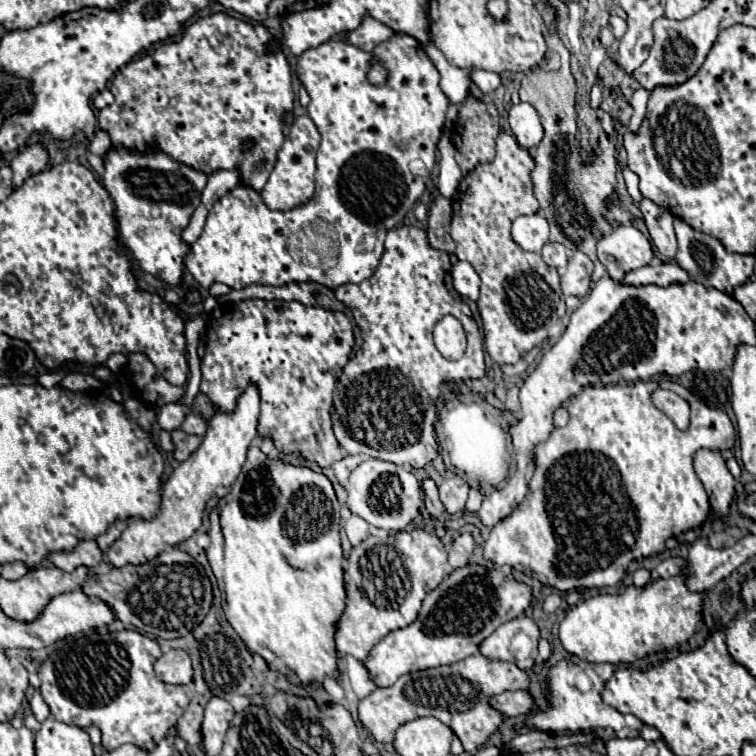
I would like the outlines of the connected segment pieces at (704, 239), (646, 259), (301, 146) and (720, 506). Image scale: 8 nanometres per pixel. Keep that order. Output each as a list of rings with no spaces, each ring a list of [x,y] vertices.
[[[675,217],[675,235],[677,235],[677,243],[679,243],[675,263],[681,269],[685,269],[693,281],[703,283],[705,287],[715,287],[727,295],[733,295],[735,287],[743,285],[753,275],[753,265],[755,265],[753,255],[727,253],[725,247],[721,245],[721,241],[691,229],[685,221],[679,221],[677,217]]]
[[[619,225],[611,235],[597,243],[597,255],[613,281],[621,283],[629,271],[651,263],[653,247],[633,225]]]
[[[309,115],[297,117],[293,121],[291,133],[285,137],[285,145],[281,147],[281,151],[277,155],[277,165],[275,165],[265,189],[261,191],[261,197],[269,209],[287,211],[287,209],[305,205],[313,197],[313,193],[315,193],[315,169],[317,169],[315,155],[319,149],[319,141],[321,141],[319,131]]]
[[[709,449],[697,451],[695,453],[695,473],[701,479],[709,495],[709,503],[711,503],[715,519],[727,521],[729,507],[735,495],[735,479],[725,467],[721,453],[715,453]]]

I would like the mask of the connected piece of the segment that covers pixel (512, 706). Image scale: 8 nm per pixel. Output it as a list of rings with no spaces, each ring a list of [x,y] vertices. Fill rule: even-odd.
[[[507,691],[501,693],[499,697],[495,697],[495,701],[491,701],[491,705],[495,705],[495,709],[517,717],[517,715],[529,715],[531,711],[537,709],[537,703],[533,699],[533,695],[529,691]]]

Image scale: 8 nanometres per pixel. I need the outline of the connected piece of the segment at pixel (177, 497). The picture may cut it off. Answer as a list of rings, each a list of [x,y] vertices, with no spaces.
[[[249,385],[245,393],[239,397],[237,409],[229,415],[217,413],[211,419],[209,431],[205,433],[199,449],[187,461],[183,461],[165,481],[159,517],[155,517],[153,521],[139,519],[127,521],[129,527],[123,531],[121,539],[115,541],[115,545],[111,545],[111,549],[107,551],[107,559],[113,567],[123,567],[127,563],[131,565],[149,563],[167,547],[175,547],[187,541],[201,527],[205,505],[211,497],[215,497],[215,487],[219,487],[221,483],[235,483],[241,465],[245,463],[249,443],[257,435],[257,417],[259,417],[259,389],[255,385]]]

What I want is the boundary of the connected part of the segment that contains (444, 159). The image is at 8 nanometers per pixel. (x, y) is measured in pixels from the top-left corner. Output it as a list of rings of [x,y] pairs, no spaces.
[[[447,135],[441,137],[441,141],[439,141],[437,147],[439,147],[439,151],[441,151],[441,163],[439,163],[439,181],[437,181],[437,187],[439,187],[439,191],[441,191],[443,197],[451,199],[451,197],[455,195],[455,191],[457,191],[459,181],[463,179],[463,175],[461,175],[459,165],[457,165],[455,159],[453,159],[455,147],[453,147],[453,143],[449,141]]]

